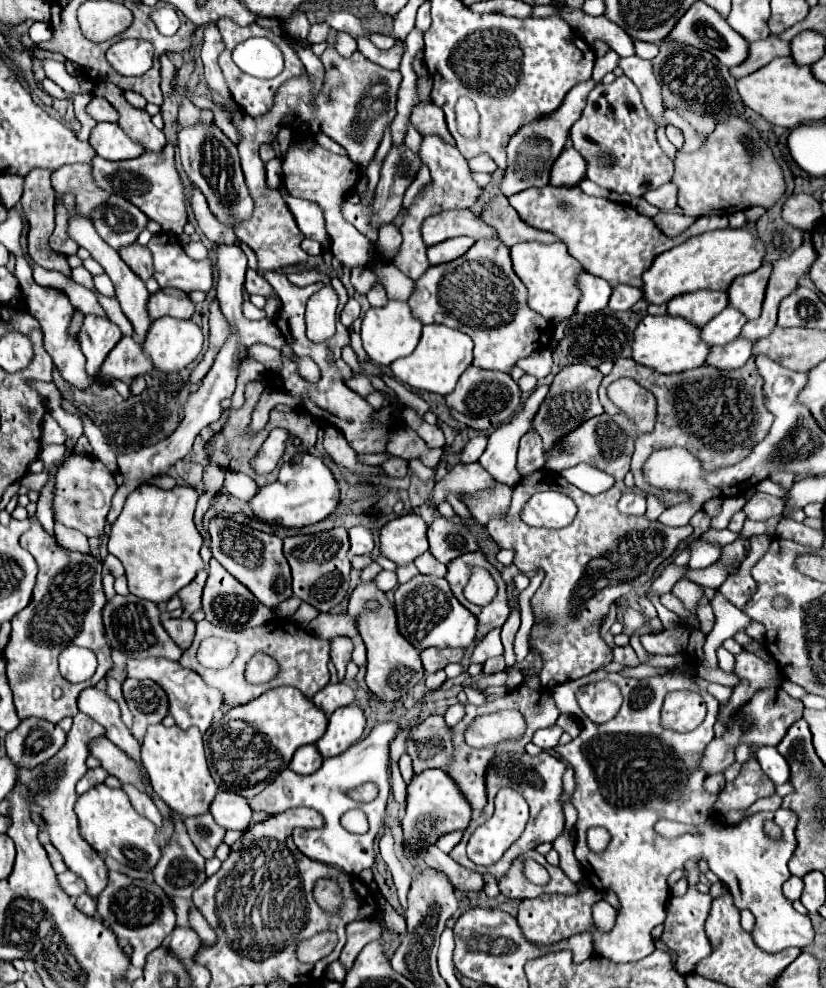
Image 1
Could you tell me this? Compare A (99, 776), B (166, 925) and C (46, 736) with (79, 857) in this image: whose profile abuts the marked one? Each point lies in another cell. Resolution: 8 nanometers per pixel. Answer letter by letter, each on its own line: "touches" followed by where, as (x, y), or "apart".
A: touches (78, 781)
B: touches (104, 887)
C: touches (52, 755)

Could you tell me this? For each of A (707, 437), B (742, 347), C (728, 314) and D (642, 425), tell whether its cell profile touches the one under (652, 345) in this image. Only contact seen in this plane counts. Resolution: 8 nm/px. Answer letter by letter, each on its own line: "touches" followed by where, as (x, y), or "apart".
A: touches (661, 372)
B: touches (707, 354)
C: touches (703, 340)
D: apart

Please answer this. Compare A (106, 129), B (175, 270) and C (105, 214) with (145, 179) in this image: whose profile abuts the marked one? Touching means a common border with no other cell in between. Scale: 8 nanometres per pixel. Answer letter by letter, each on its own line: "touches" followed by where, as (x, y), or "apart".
A: touches (120, 159)
B: touches (169, 232)
C: touches (131, 203)

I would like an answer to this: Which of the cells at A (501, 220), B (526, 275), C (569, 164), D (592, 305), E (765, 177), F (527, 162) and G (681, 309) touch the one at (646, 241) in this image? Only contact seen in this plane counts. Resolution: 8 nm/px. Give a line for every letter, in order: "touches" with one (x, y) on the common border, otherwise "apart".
A: touches (529, 223)
B: touches (572, 255)
C: touches (563, 186)
D: touches (598, 276)
E: touches (712, 213)
F: touches (525, 188)
G: apart

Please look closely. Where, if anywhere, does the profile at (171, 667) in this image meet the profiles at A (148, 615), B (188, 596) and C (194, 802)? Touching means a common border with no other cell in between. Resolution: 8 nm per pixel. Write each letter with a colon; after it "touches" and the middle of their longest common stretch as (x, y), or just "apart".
A: touches (155, 657)
B: apart
C: touches (184, 729)

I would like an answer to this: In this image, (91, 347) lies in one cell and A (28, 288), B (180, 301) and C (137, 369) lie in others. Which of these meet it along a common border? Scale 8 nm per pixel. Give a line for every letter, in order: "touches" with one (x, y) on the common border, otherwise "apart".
A: touches (84, 359)
B: apart
C: touches (108, 355)

